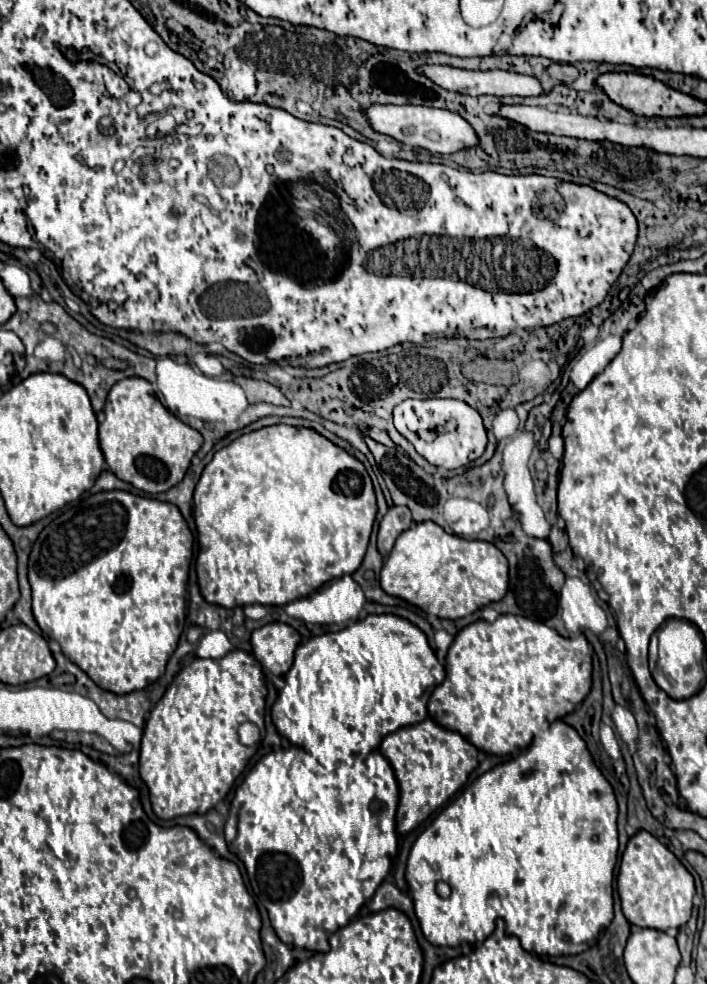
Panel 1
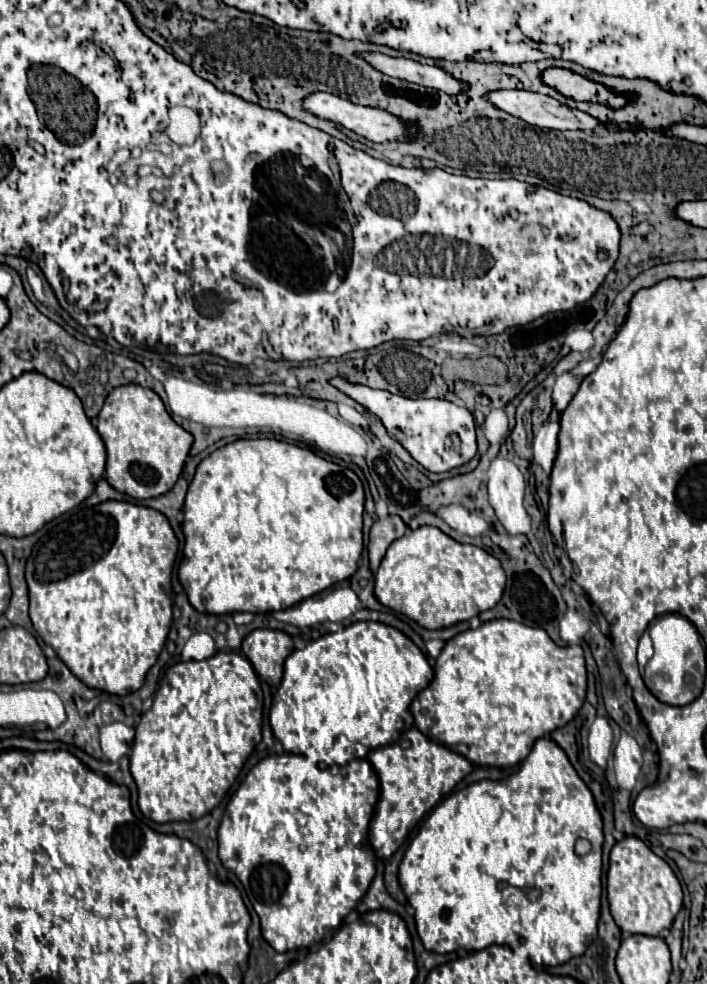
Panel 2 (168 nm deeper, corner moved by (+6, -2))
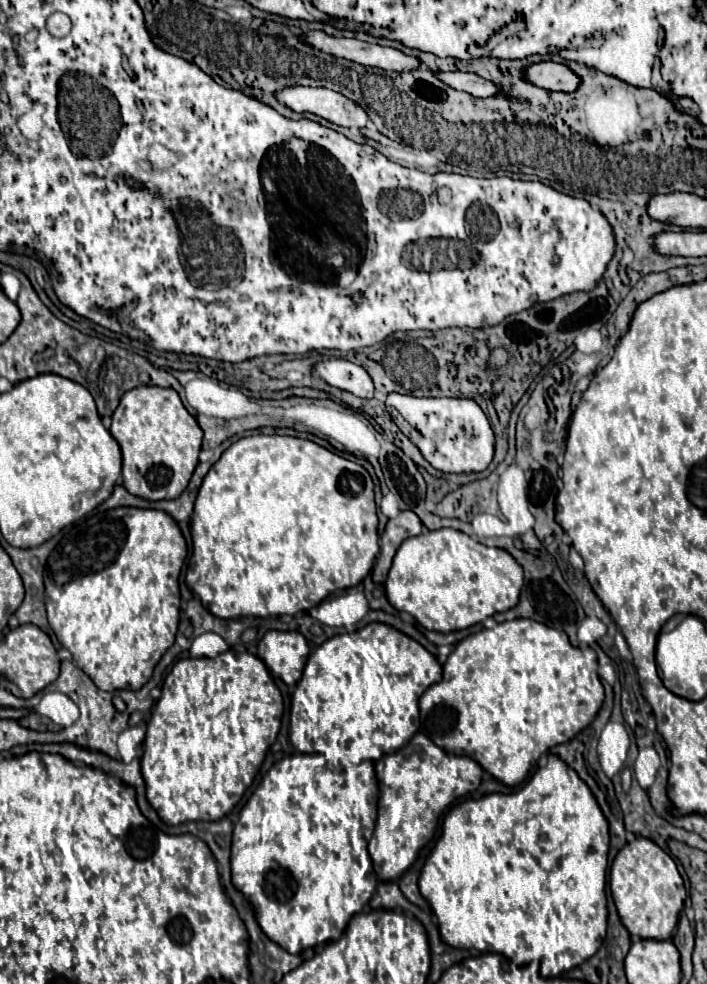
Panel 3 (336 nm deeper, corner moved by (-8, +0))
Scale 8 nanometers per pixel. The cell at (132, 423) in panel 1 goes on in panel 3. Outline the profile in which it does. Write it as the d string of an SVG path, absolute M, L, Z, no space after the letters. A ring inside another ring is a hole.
M140 385L120 399L112 415L112 437L122 449L124 487L142 499L176 499L186 489L202 447L202 429L174 389Z

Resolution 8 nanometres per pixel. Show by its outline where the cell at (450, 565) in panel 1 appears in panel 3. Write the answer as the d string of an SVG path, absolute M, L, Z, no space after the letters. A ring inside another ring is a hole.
M436 529L416 537L408 537L400 545L384 587L390 605L400 611L408 611L422 627L430 631L450 633L476 625L494 613L512 609L518 603L522 589L522 567L504 549L486 547L456 529Z

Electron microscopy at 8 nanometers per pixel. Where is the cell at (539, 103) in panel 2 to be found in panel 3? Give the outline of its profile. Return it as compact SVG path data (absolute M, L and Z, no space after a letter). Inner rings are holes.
M434 71L434 75L444 81L446 85L450 85L456 91L466 91L474 97L490 97L492 93L496 93L496 85L492 85L492 81L486 81L474 73L462 73L462 71Z

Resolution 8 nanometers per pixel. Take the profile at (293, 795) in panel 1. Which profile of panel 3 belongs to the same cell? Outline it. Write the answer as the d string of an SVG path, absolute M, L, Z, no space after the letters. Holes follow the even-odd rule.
M290 755L284 757L282 761L278 761L262 779L262 783L256 787L256 791L252 793L252 797L248 799L248 803L244 805L238 823L234 824L232 834L232 883L234 887L248 899L248 903L254 907L256 919L260 929L264 931L264 935L278 943L282 949L286 949L288 953L300 953L308 947L314 947L318 943L326 943L326 941L334 941L340 939L350 917L358 911L362 911L362 907L366 905L376 889L376 875L372 869L372 861L368 855L368 841L374 833L374 825L376 825L376 809L378 809L378 779L374 761L360 761L360 763L350 763L346 757L340 757L338 763L326 759L326 755Z

